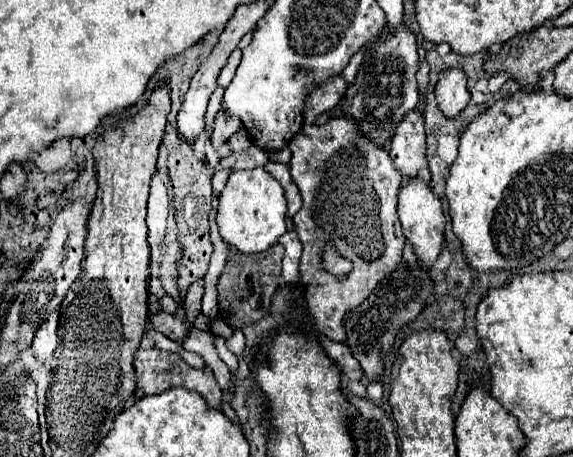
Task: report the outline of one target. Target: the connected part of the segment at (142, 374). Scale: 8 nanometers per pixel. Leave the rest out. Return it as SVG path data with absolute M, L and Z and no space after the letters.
M153 347L153 349L139 349L135 353L135 371L137 371L137 389L141 389L145 395L163 393L163 391L167 391L171 387L185 387L189 391L201 393L211 407L221 409L221 387L215 381L215 375L213 375L213 371L209 367L203 367L203 369L189 367L181 359L181 355L167 353L167 351L161 351L161 349Z

